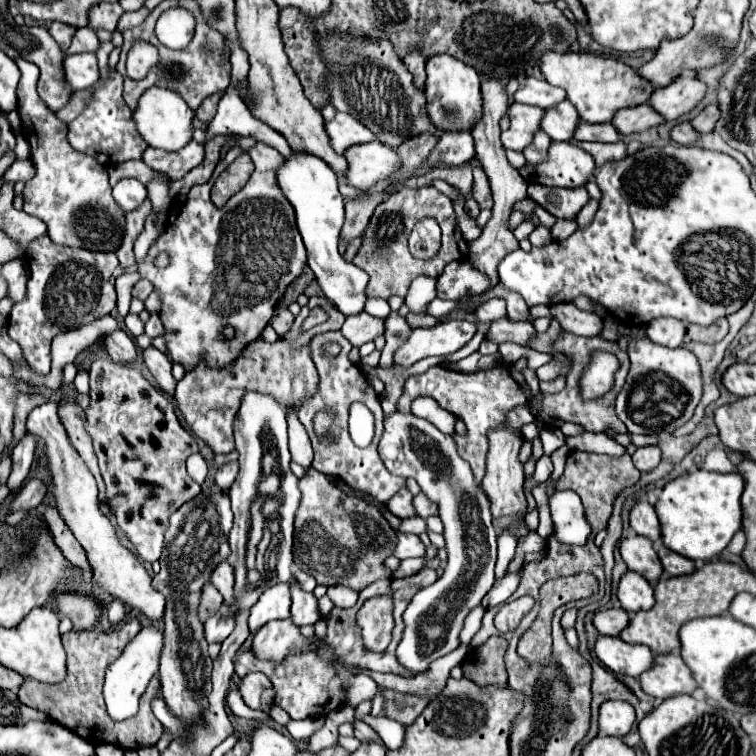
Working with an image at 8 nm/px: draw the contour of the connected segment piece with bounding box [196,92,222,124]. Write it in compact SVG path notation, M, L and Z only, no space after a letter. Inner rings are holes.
M218 92L218 94L212 94L212 96L208 96L208 98L204 98L204 102L200 104L200 108L196 110L196 116L198 116L202 122L210 124L212 118L214 118L214 114L216 114L216 106L218 106L218 100L220 100L220 98L222 98L220 92Z

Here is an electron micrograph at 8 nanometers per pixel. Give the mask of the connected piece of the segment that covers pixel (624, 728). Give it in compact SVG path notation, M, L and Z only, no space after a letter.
M610 700L600 706L598 736L624 736L636 720L634 708L622 700Z

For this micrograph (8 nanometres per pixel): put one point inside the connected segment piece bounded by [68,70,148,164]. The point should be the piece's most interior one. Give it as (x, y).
(105, 125)

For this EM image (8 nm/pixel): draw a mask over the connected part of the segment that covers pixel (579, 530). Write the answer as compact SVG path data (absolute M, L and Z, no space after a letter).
M562 490L550 496L550 518L554 526L552 538L562 544L586 544L590 526L584 520L584 508L576 492Z

